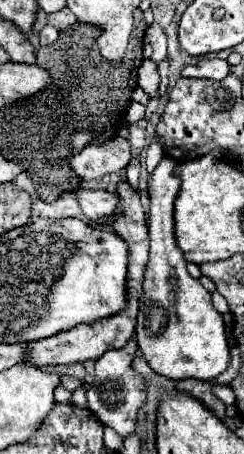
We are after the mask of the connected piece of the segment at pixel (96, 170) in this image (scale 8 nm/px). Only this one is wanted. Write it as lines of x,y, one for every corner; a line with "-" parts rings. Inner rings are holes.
120,136
110,140
110,144
90,144
78,156
74,156
74,160
70,160
84,182
98,182
106,174
114,174
126,168
128,162
130,144

